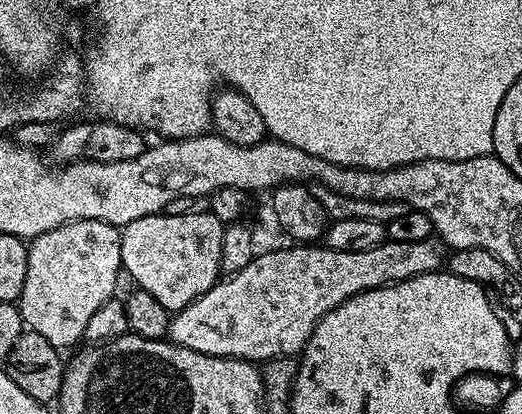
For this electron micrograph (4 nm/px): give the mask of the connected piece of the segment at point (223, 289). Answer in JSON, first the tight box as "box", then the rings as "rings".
{"box":[169,236,448,363],"rings":[[[437,236],[420,239],[420,243],[396,243],[387,239],[382,244],[372,247],[368,251],[336,251],[335,249],[328,249],[320,243],[294,243],[289,247],[291,249],[278,249],[275,253],[259,252],[252,259],[252,263],[248,263],[248,267],[244,267],[244,271],[229,274],[225,279],[218,279],[192,303],[188,303],[183,309],[177,310],[169,318],[169,340],[180,347],[188,347],[188,351],[200,351],[204,355],[212,355],[213,357],[238,357],[242,361],[255,363],[265,363],[273,357],[293,357],[301,354],[302,348],[308,343],[308,339],[312,335],[312,331],[319,319],[328,311],[340,307],[340,303],[352,299],[352,295],[363,293],[369,289],[379,289],[381,285],[392,285],[396,281],[407,281],[409,277],[415,277],[418,273],[437,273],[443,268],[444,262],[448,257],[447,250]]]}

